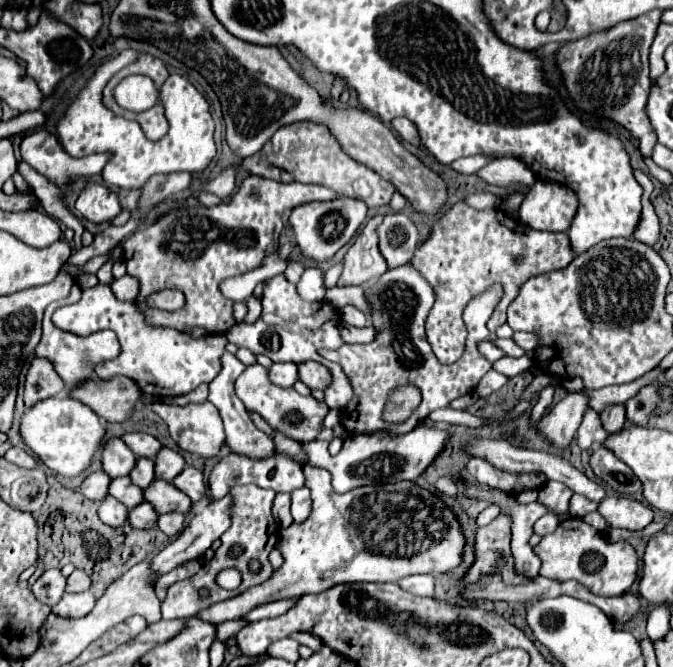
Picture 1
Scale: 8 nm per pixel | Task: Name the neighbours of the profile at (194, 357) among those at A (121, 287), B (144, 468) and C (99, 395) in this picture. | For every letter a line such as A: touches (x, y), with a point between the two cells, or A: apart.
A: touches (116, 297)
B: apart
C: touches (121, 375)

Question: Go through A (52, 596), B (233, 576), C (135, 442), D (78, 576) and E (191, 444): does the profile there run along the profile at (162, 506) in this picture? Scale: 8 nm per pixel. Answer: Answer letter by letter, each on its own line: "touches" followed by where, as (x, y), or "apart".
A: apart
B: apart
C: apart
D: apart
E: apart

